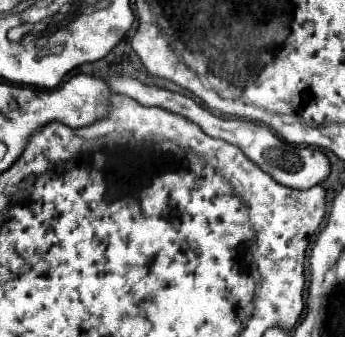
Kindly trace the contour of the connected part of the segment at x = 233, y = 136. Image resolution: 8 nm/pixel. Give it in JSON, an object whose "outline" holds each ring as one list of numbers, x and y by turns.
{"outline":[[111,75,105,79,105,83,109,85,111,91,115,93,123,93,135,101,139,101,141,105,149,105,149,107,163,107,169,109,173,113,179,113,187,119,191,119,193,123,197,123,209,137,217,137,223,139,231,145,237,145,255,165,259,165,265,173,269,173,277,183,291,187,291,189,311,189,313,185,319,185,327,179,329,175,329,159,323,151,315,149,315,147,301,147,301,145,293,145,293,143,285,143,283,139,279,139,273,131,269,131,263,125,251,123,251,121,243,121,243,119,225,119,225,117,217,117,213,113,209,113,205,107,201,107,199,103,195,103,191,97,185,97,181,93,171,93,167,89,161,87,149,87,133,77,123,77,123,75]]}

